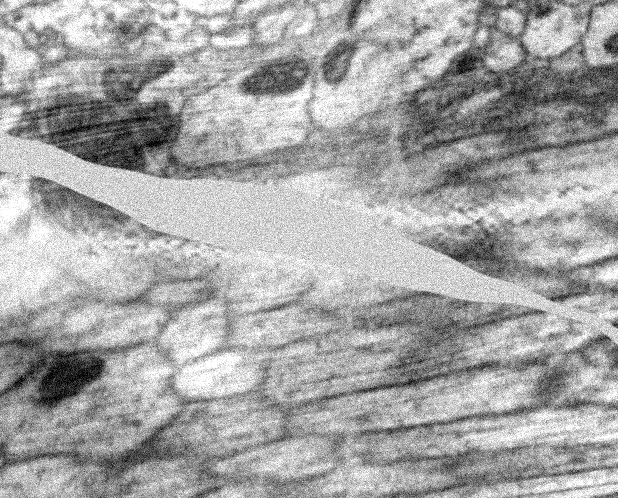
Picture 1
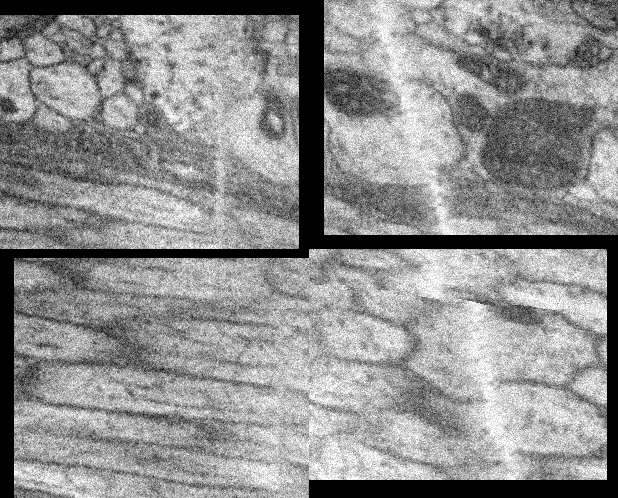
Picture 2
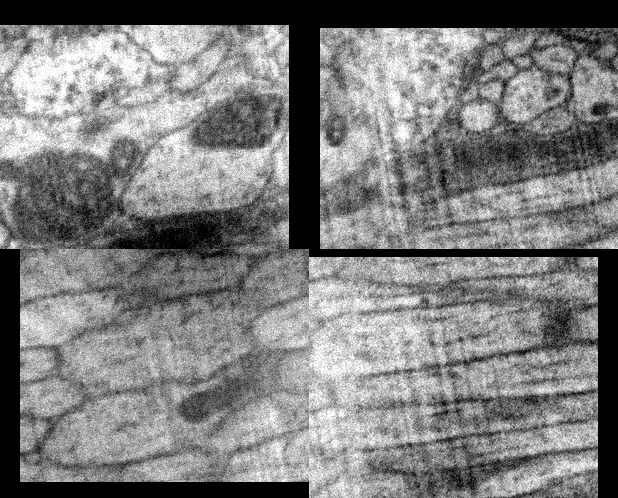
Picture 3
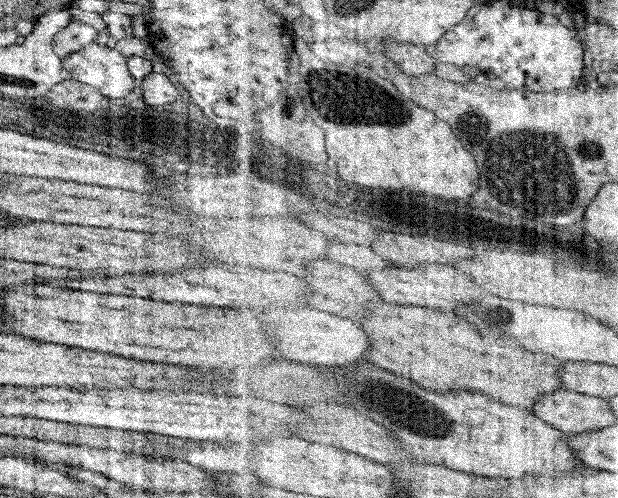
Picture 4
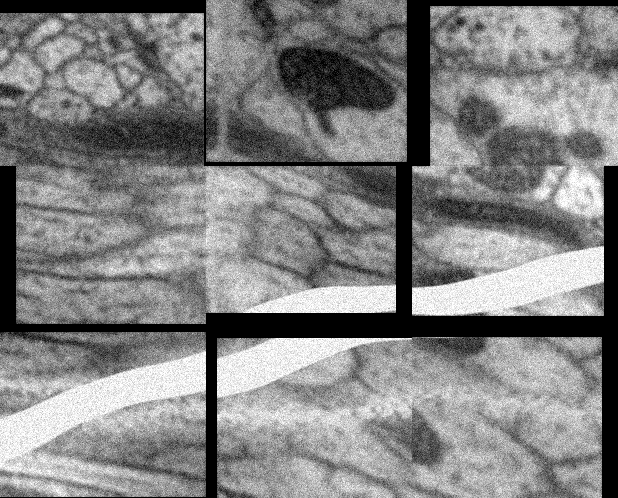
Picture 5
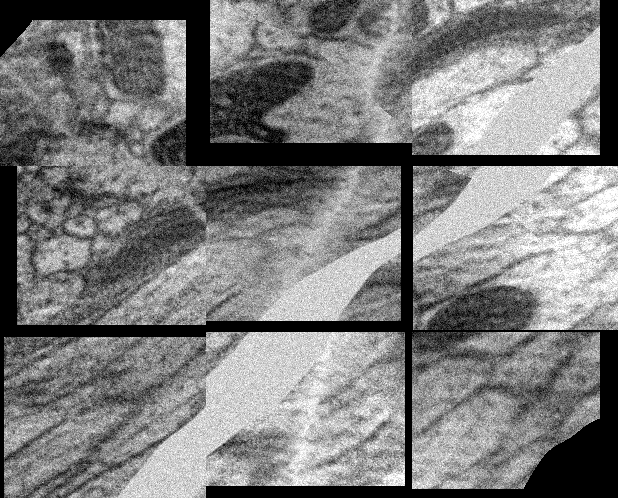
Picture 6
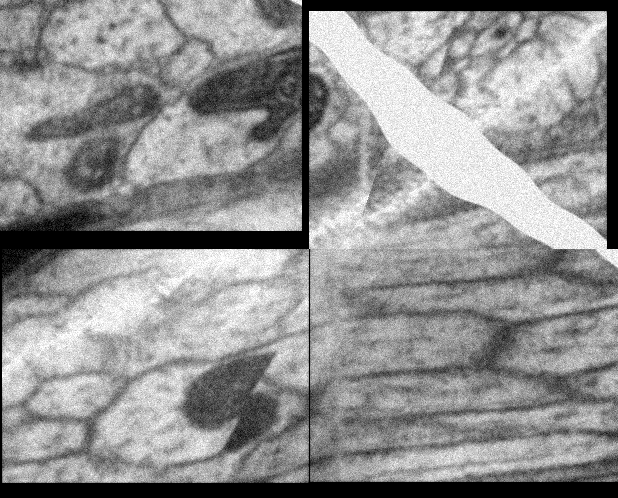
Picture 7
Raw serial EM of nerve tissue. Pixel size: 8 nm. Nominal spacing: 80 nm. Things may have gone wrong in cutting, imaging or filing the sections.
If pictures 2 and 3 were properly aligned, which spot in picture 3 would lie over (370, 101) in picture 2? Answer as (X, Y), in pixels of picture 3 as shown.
(229, 128)

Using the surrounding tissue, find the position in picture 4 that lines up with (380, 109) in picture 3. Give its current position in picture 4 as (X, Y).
(248, 81)

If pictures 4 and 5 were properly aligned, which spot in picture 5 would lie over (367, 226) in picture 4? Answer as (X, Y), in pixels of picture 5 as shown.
(336, 189)

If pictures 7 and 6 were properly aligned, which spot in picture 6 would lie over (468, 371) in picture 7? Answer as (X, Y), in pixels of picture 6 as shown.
(252, 480)

